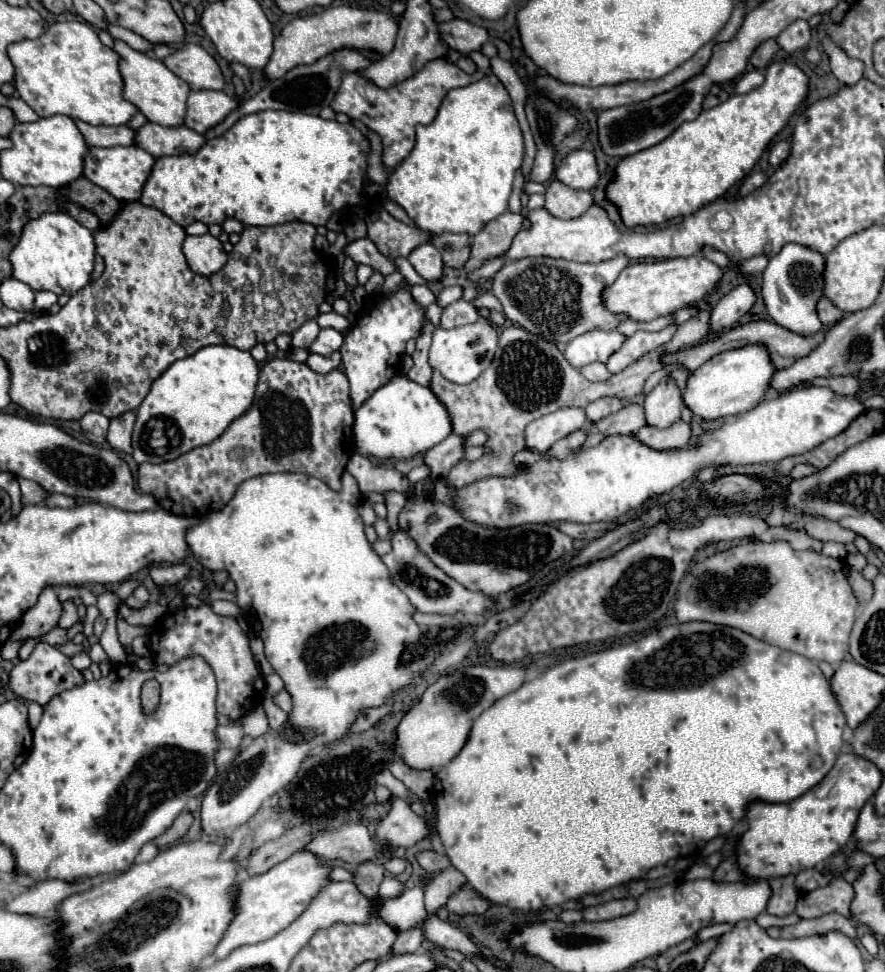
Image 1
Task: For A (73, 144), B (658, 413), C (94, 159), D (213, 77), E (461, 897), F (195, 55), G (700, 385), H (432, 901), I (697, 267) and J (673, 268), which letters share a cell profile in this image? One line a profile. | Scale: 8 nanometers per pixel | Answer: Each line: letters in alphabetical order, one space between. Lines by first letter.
A
B
C
D F
E
G
H
I J

